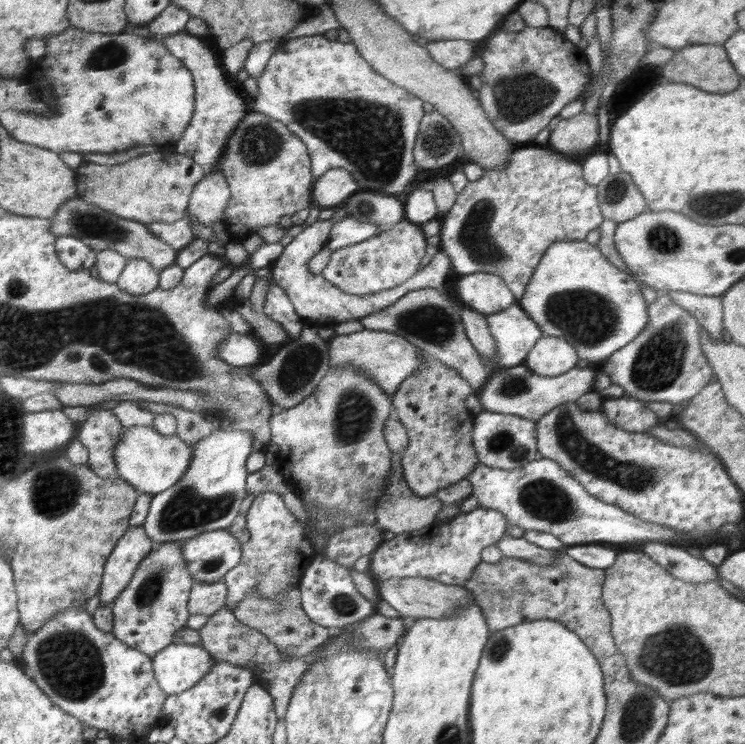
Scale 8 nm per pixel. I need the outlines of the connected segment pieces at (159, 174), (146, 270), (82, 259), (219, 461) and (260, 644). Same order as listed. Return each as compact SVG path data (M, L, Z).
M156 151L122 164L106 166L85 161L74 168L77 195L119 217L141 223L176 222L183 218L194 185L204 177L204 169L189 156Z
M128 259L124 270L118 276L118 280L115 282L122 290L128 292L128 294L144 296L148 292L152 292L154 288L158 288L160 270L155 269L146 259Z
M57 236L57 255L70 270L89 271L94 266L97 252L80 238Z
M222 423L217 430L192 445L191 460L184 476L170 489L153 496L148 517L142 525L146 535L159 544L228 529L239 514L240 504L248 496L246 462L254 453L252 444L254 437L248 431L232 429Z
M222 607L209 617L202 628L196 630L200 633L200 645L212 656L222 662L230 662L234 666L244 666L253 672L256 683L262 684L267 693L273 698L275 715L278 720L284 720L287 706L292 698L292 692L300 678L308 672L314 664L314 658L322 653L322 645L304 657L282 657L278 647L254 627L248 626L236 618L230 607Z

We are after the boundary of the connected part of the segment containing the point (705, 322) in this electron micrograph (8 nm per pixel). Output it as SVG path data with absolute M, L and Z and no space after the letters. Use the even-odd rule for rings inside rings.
M665 291L665 294L670 296L672 302L676 302L678 306L688 310L690 314L697 320L698 327L710 333L710 339L723 338L723 312L722 295L704 296L684 291Z

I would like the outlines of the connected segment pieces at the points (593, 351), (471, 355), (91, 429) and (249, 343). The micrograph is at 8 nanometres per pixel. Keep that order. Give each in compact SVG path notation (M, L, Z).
M564 240L550 245L549 250L540 258L517 304L536 322L544 335L563 338L570 346L574 346L580 360L588 360L590 365L598 368L616 350L634 340L648 322L648 303L642 296L638 282L629 273L614 266L596 245L586 240Z
M422 288L404 294L394 304L359 321L364 329L391 332L404 337L417 349L456 370L470 383L472 393L478 394L493 372L492 368L486 368L478 351L468 340L460 313L462 305L458 300L453 300L439 288Z
M111 407L94 409L78 432L77 439L89 447L87 464L102 478L113 480L119 477L116 460L114 460L114 449L117 448L118 439L124 432L125 428L112 413Z
M231 331L218 343L216 358L228 362L230 366L250 366L264 353L265 344L254 335Z

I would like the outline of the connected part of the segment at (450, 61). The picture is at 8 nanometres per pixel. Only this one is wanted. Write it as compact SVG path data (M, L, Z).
M445 39L437 42L424 42L423 45L434 61L451 71L465 66L466 62L474 58L474 42L466 39Z

